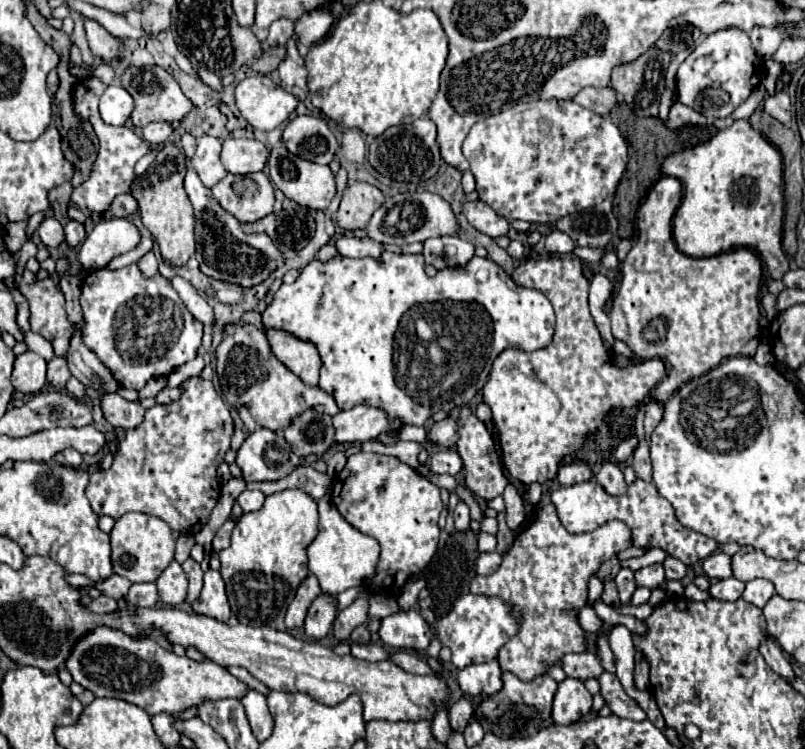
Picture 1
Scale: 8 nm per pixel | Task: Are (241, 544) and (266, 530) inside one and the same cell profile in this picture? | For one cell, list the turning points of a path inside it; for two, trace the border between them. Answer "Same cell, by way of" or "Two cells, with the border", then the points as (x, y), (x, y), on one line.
Same cell, by way of (253, 537)

